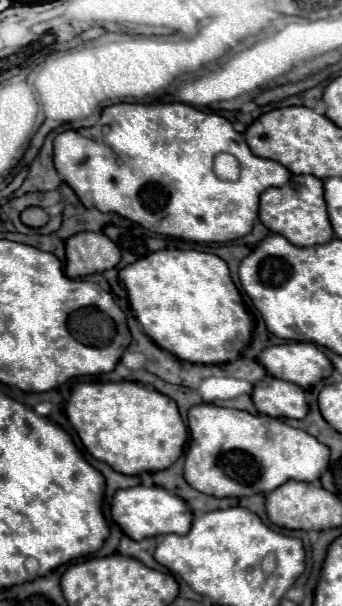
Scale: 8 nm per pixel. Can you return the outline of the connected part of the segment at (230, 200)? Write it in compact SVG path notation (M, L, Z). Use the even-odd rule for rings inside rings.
M171 102L171 104L113 104L109 108L103 110L103 120L101 124L93 126L93 128L79 128L79 130L65 130L55 138L55 150L53 150L53 160L55 160L55 168L59 172L59 176L71 186L71 190L77 194L77 198L83 202L85 208L97 208L99 212L113 212L119 214L131 222L141 224L143 228L163 234L163 236L175 236L175 238L183 238L189 242L231 242L237 240L241 236L247 236L253 230L253 224L257 220L257 208L259 208L259 196L265 188L281 188L289 182L291 172L287 172L287 168L283 168L281 164L275 164L273 160L263 160L257 158L249 148L247 142L243 138L243 134L235 132L231 122L225 120L219 114L207 114L201 112L193 106L181 104L181 102ZM221 152L227 152L231 156L235 156L241 164L241 178L237 182L225 182L219 180L213 172L213 158Z

